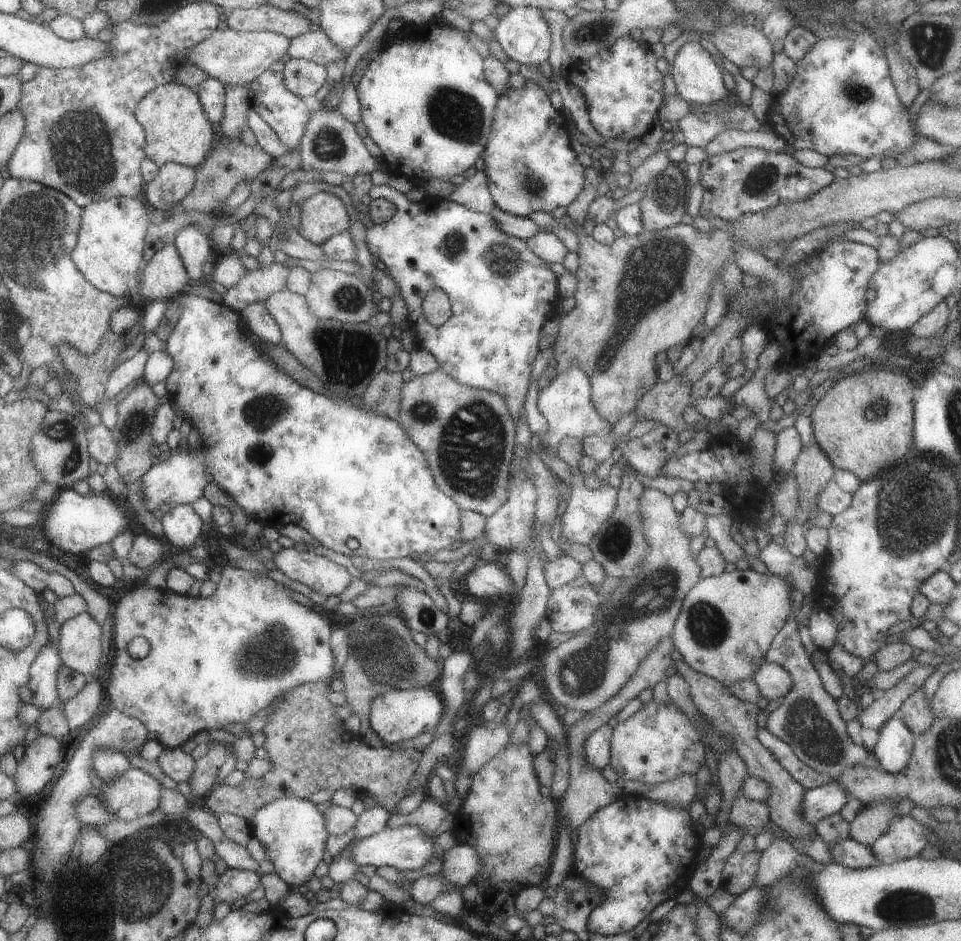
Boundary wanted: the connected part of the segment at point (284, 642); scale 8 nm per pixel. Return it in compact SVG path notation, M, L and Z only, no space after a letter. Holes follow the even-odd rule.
M228 566L221 572L220 582L217 583L216 591L207 598L193 597L184 594L176 594L167 589L152 588L140 583L136 590L126 593L116 605L113 606L111 612L113 627L112 637L115 640L115 662L113 660L110 668L109 682L105 686L105 695L109 699L112 709L124 712L126 716L132 716L136 720L140 720L148 732L152 732L158 736L158 742L165 748L181 748L182 744L188 740L192 740L194 736L204 730L218 729L220 730L224 723L240 723L248 722L252 716L256 716L258 712L266 709L276 698L280 698L284 692L290 692L292 688L302 686L312 681L323 681L338 679L332 672L336 672L334 668L334 656L330 646L330 639L333 629L331 628L330 614L325 610L316 607L306 607L298 603L291 597L294 590L288 588L282 583L278 584L272 580L267 574L254 574L252 570L245 570L239 567ZM134 638L144 638L150 644L150 652L144 658L130 658L128 654L128 644Z

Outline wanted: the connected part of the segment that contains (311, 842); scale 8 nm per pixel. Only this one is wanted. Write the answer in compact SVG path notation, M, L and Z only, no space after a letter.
M282 797L262 806L250 821L251 834L265 848L266 860L272 862L275 873L289 887L307 884L324 858L329 834L316 805L306 799Z

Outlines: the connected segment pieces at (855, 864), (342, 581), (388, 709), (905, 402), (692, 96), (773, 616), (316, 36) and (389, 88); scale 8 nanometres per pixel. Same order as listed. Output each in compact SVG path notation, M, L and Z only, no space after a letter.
M852 837L842 840L838 844L830 844L830 858L834 863L841 864L846 868L870 868L878 866L880 862L876 860L871 846L860 844Z
M294 546L282 548L278 554L273 554L270 567L283 572L291 580L306 584L312 591L324 596L342 594L353 577L348 568L328 560L326 556L314 552L296 550Z
M430 686L422 688L392 689L376 696L370 705L370 727L385 746L402 743L434 730L442 720L443 706Z
M878 365L866 367L836 380L836 384L833 384L808 412L815 442L834 467L850 470L861 482L866 482L890 468L890 464L902 462L902 458L910 450L913 438L914 385L912 380L898 369L888 371Z
M699 40L684 42L672 60L669 73L676 92L686 102L714 104L729 93L722 70Z
M735 569L718 576L701 578L682 601L680 614L671 630L672 642L693 669L730 688L738 682L750 680L758 670L774 637L786 624L792 605L793 591L780 576L772 573Z
M308 31L290 40L290 46L286 48L286 54L291 58L300 58L314 62L322 66L328 66L332 62L340 62L346 58L344 50L334 46L324 31Z
M429 20L424 24L414 26L412 36L406 36L400 42L394 42L388 48L381 49L378 56L368 64L357 87L357 95L361 106L361 120L367 128L367 136L370 136L376 142L376 146L380 148L381 157L383 157L383 161L391 173L400 174L406 178L412 178L412 180L440 180L440 182L446 182L450 181L452 176L462 174L465 170L468 170L483 154L487 138L492 130L494 108L499 98L498 92L486 82L486 78L482 74L484 72L484 60L485 58L478 54L472 40L464 34L464 31L445 21Z

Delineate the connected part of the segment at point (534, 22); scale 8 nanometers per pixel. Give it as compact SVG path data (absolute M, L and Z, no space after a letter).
M512 7L500 17L498 26L494 28L493 36L504 50L508 58L516 61L524 71L538 66L549 57L551 49L550 26L546 20L549 13L538 7Z

